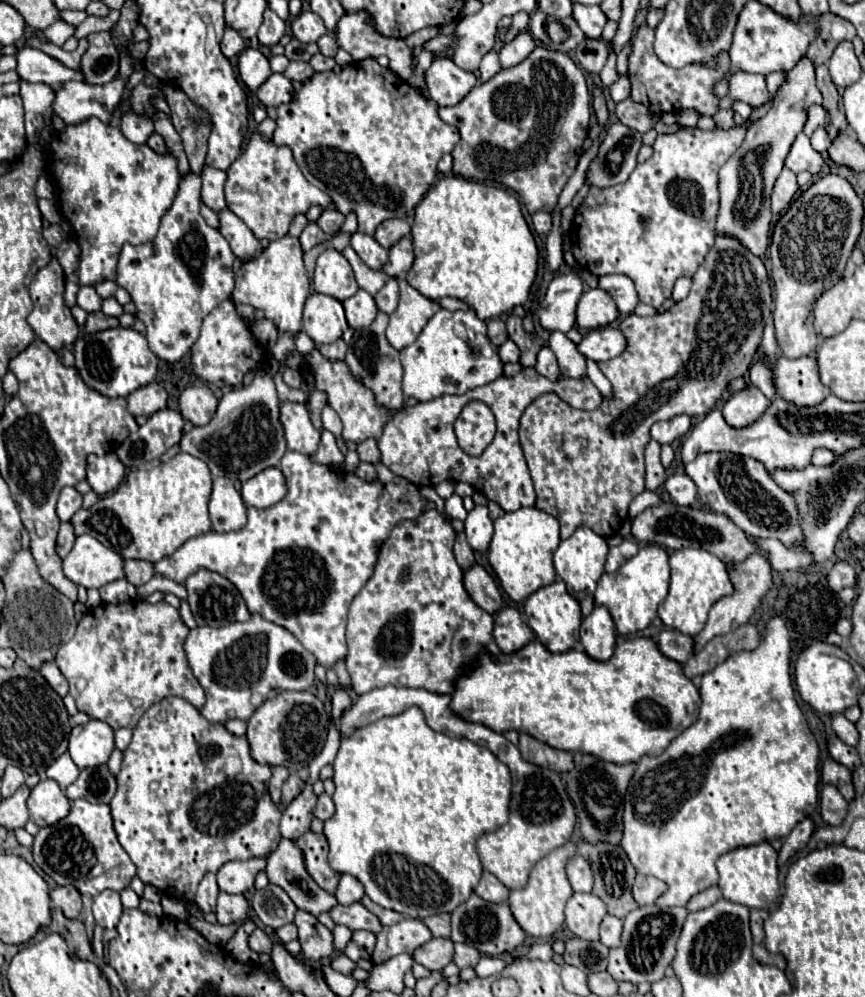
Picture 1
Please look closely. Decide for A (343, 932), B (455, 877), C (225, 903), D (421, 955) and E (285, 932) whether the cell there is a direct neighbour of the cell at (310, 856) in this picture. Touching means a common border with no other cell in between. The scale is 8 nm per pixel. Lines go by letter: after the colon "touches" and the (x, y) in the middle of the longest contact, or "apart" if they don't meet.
A: apart
B: touches (327, 855)
C: apart
D: apart
E: apart

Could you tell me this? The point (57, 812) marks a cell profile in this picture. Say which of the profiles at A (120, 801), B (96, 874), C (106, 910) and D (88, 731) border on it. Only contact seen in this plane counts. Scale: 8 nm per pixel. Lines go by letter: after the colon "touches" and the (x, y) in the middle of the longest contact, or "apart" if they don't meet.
A: apart
B: touches (60, 818)
C: apart
D: apart

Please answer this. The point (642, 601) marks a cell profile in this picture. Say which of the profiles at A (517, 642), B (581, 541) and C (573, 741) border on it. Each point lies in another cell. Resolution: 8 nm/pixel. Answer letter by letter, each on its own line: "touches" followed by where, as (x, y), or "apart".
A: apart
B: touches (596, 583)
C: touches (630, 636)

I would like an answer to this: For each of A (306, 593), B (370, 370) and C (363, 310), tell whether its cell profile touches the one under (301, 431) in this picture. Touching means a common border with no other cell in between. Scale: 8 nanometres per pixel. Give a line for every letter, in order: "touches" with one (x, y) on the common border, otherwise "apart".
A: touches (299, 452)
B: apart
C: apart

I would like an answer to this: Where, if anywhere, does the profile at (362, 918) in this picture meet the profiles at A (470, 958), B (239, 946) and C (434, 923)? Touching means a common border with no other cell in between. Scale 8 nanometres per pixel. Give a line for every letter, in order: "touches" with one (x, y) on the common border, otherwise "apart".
A: apart
B: apart
C: apart

